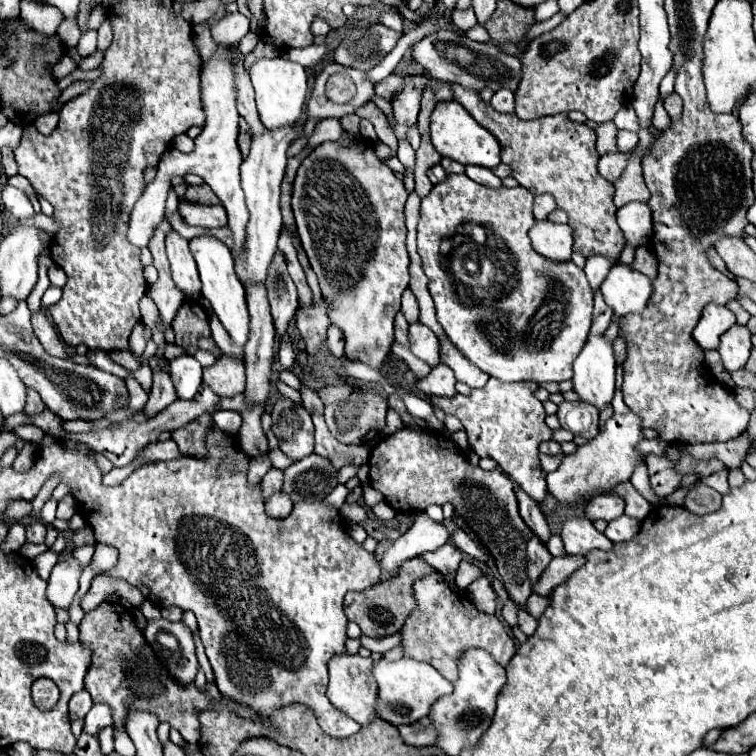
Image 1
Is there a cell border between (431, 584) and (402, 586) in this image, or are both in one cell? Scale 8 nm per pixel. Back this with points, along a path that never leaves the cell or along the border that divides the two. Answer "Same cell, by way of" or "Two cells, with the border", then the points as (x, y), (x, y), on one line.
Two cells, with the border (399, 633), (408, 615), (415, 609), (416, 600), (414, 599), (413, 584), (418, 579), (425, 577), (435, 570)

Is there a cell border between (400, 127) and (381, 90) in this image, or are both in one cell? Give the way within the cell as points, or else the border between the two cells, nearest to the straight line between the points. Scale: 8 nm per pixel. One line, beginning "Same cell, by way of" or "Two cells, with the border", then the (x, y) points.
Two cells, with the border (391, 102), (391, 100), (395, 97), (395, 94), (398, 94), (401, 90), (403, 90), (404, 78), (402, 75)

